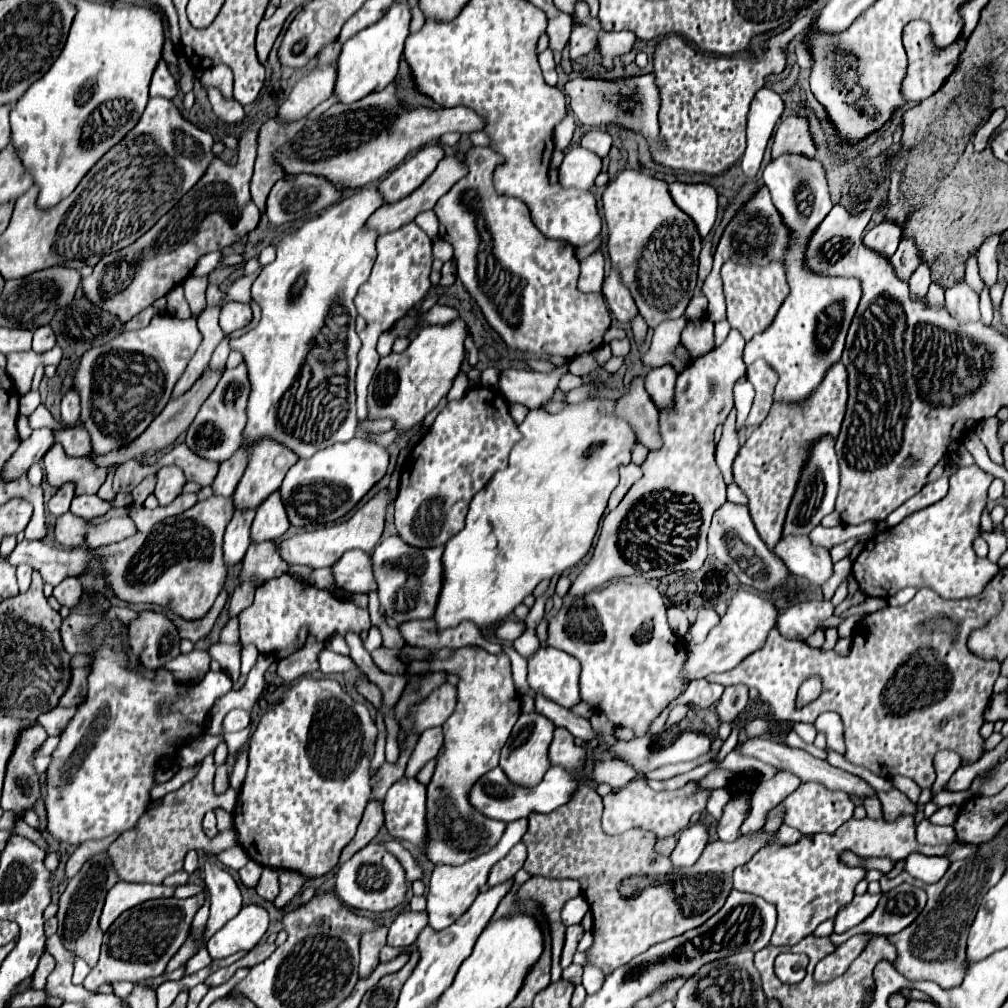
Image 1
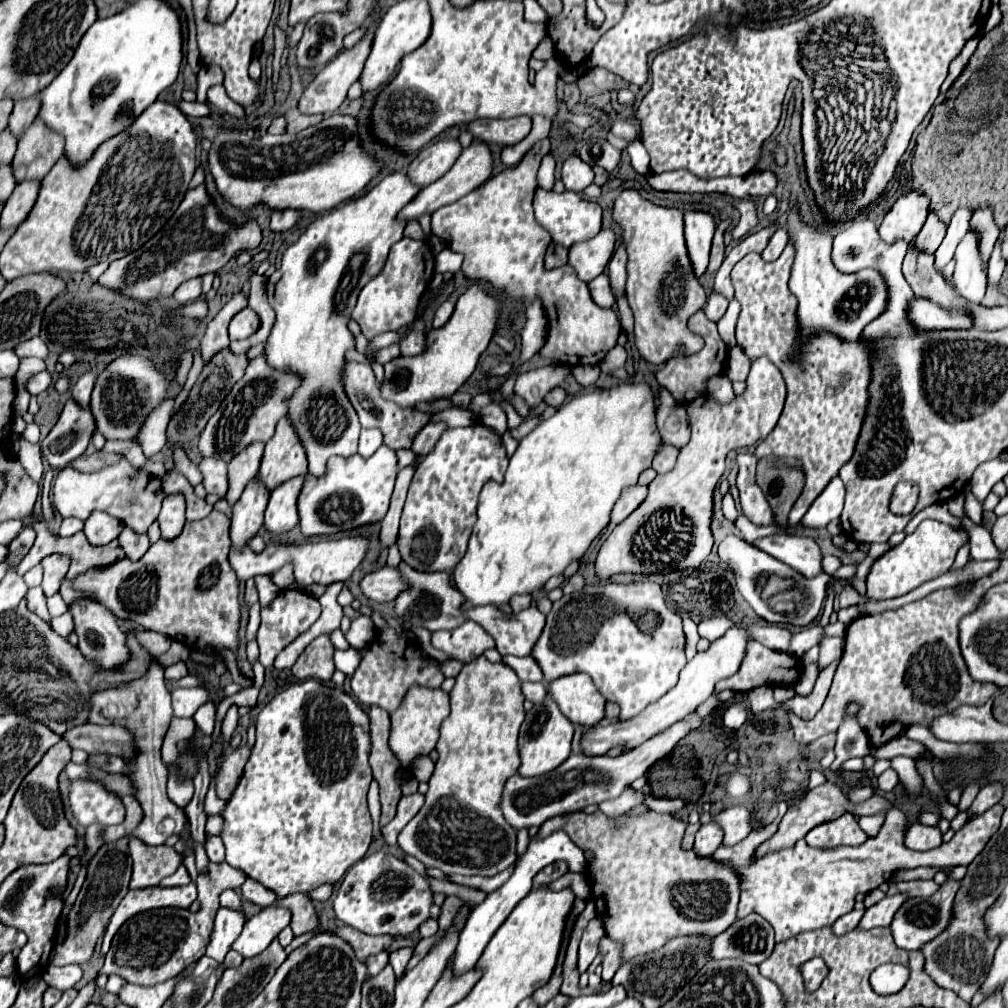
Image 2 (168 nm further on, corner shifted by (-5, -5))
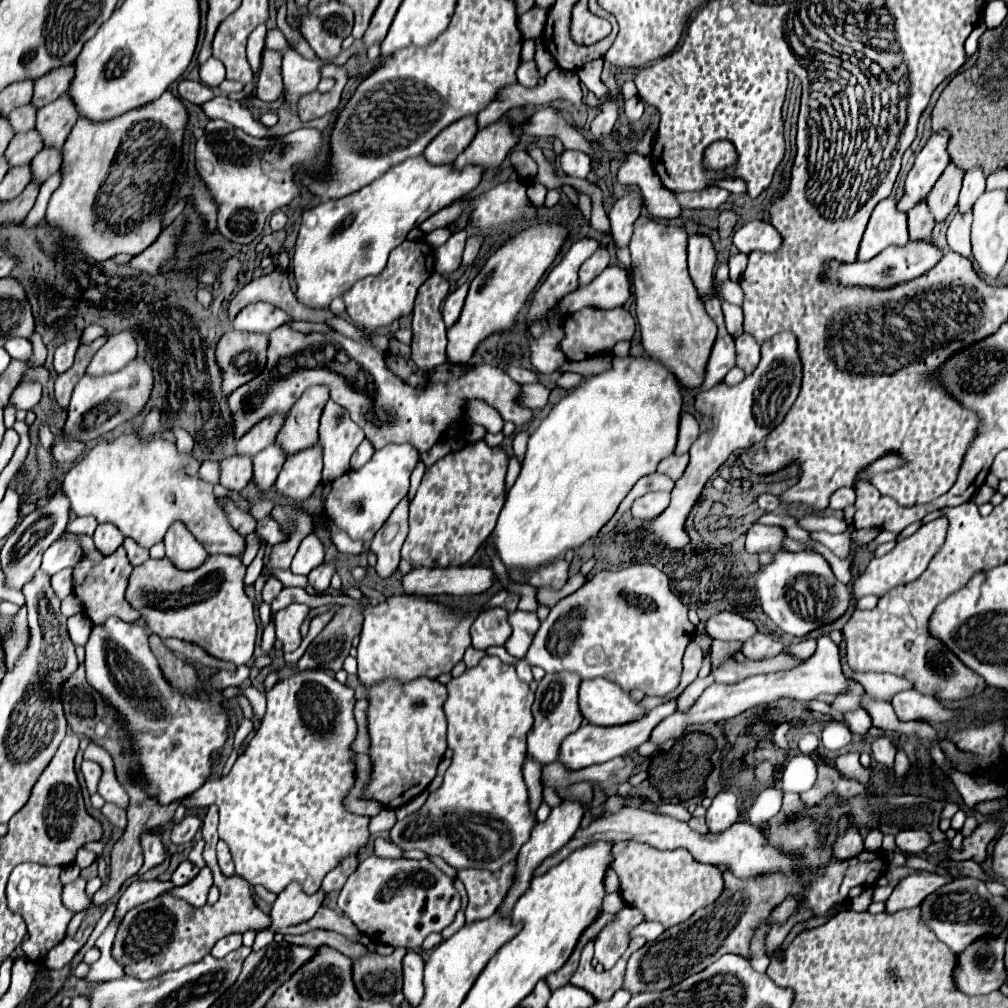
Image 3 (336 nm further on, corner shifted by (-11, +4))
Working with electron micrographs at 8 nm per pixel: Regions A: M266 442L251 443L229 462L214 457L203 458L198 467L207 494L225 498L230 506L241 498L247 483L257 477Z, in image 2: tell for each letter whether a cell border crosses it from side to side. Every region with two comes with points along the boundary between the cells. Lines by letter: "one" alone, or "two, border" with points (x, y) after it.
A: two, border (228, 462), (228, 486), (224, 497)

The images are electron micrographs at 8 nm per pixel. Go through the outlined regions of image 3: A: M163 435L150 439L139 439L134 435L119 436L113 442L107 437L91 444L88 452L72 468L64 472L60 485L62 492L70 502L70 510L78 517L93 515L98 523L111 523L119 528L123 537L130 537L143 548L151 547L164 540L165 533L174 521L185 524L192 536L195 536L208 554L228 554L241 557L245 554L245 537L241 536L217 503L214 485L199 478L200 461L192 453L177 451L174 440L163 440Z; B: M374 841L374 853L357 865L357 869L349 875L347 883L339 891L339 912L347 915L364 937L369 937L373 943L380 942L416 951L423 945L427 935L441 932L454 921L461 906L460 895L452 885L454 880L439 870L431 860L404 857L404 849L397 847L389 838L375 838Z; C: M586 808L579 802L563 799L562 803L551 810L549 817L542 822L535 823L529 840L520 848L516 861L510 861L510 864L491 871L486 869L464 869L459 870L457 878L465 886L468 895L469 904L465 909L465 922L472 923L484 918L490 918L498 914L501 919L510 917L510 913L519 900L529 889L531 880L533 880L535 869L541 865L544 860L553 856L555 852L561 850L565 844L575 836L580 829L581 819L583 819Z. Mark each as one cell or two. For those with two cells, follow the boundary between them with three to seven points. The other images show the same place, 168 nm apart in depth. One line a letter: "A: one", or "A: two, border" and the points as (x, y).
A: one
B: two, border (374, 854), (393, 858), (403, 857)
C: two, border (516, 861), (513, 879), (506, 894), (496, 908), (496, 912)

